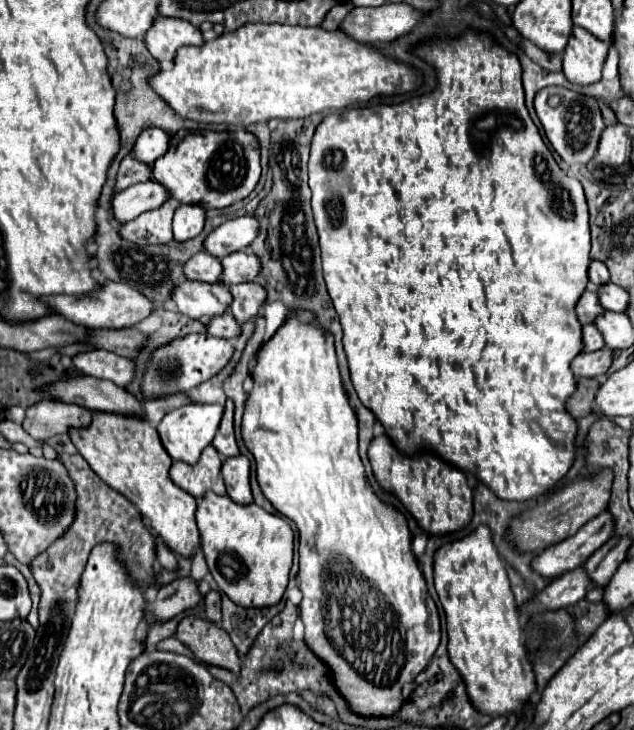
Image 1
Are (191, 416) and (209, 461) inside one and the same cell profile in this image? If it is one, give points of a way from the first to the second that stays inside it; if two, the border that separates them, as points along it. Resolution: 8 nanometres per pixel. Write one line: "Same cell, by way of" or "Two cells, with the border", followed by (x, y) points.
Two cells, with the border (172, 460), (183, 461), (183, 463), (194, 465), (199, 460), (201, 453), (204, 452), (205, 447), (212, 444)

